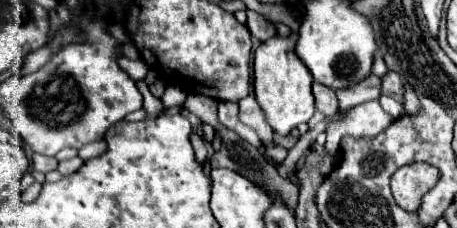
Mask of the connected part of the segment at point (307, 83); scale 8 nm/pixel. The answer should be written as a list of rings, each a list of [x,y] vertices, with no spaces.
[[[290,30],[286,38],[274,36],[264,40],[254,52],[254,94],[260,106],[266,112],[268,124],[274,132],[286,136],[298,124],[310,120],[314,116],[314,96],[312,96],[312,74],[304,66],[304,62],[294,52],[298,40],[298,32]]]

